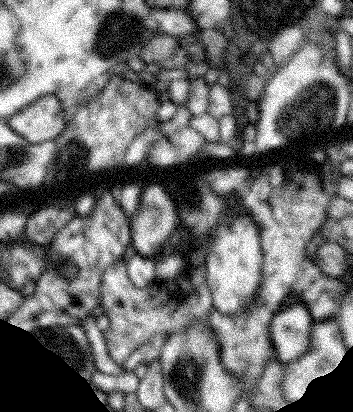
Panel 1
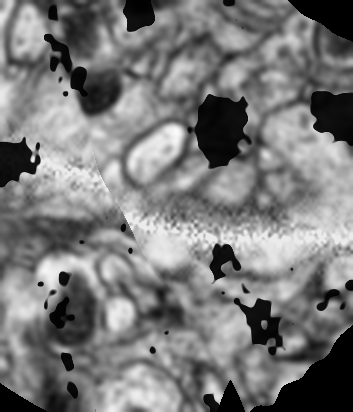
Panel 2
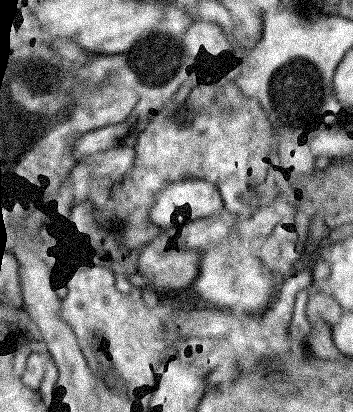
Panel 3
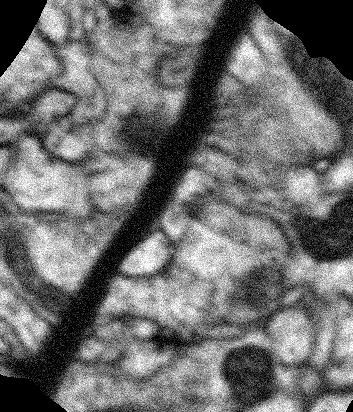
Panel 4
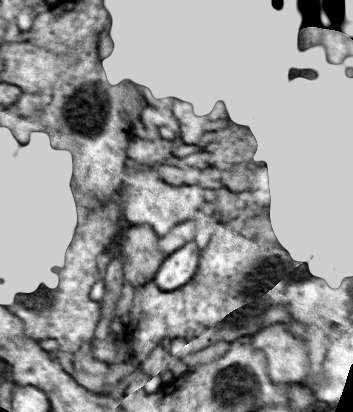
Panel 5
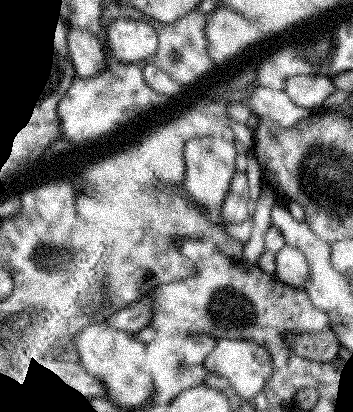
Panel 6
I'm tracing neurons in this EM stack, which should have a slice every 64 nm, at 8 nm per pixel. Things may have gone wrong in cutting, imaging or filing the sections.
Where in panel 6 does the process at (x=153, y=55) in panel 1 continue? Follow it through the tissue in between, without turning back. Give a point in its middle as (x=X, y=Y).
(x=267, y=101)

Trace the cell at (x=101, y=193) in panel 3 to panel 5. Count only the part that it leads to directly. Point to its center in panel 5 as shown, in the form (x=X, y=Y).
(x=189, y=408)

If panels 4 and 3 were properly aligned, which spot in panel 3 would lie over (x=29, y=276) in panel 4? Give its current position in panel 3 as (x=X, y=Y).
(x=107, y=368)

